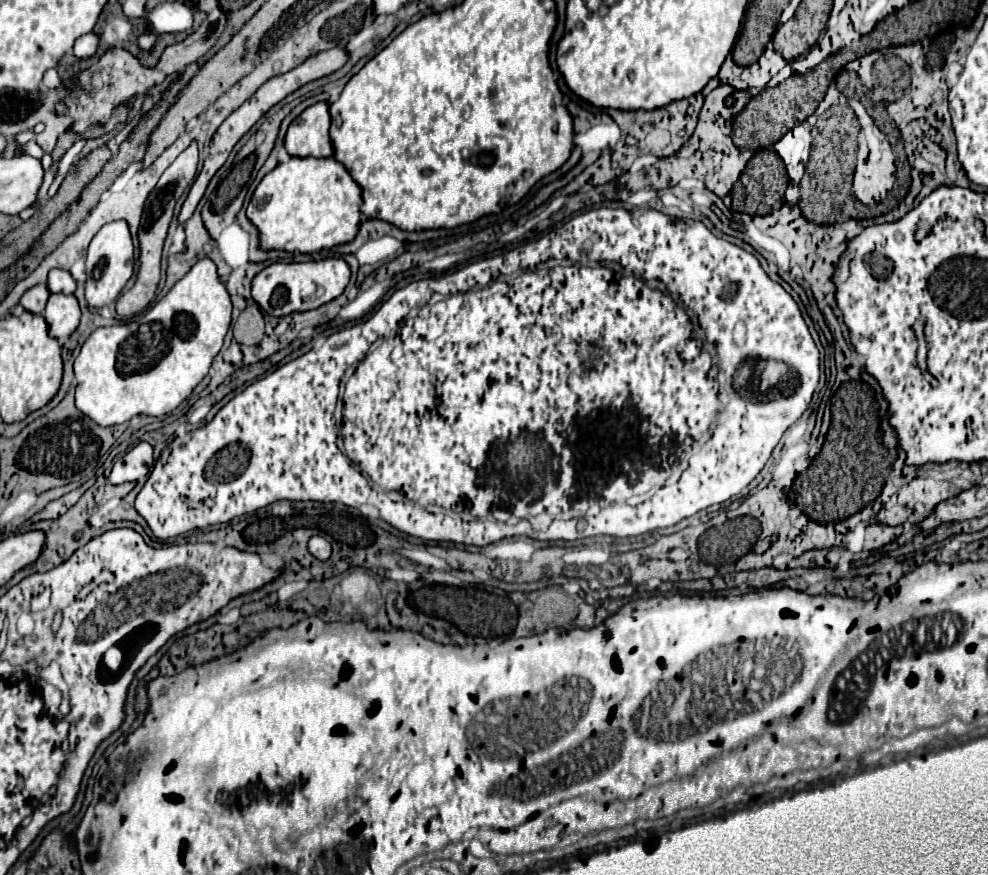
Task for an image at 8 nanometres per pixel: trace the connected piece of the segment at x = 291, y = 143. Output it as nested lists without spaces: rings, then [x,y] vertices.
[[[325,102],[309,106],[287,128],[285,150],[297,158],[331,156],[333,146],[329,138],[329,124],[331,124],[329,106]]]

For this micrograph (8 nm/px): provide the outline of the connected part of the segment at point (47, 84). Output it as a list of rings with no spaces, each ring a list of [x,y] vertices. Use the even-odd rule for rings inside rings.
[[[49,69],[45,72],[42,80],[42,90],[56,89],[60,83],[61,79],[57,73],[57,69]]]

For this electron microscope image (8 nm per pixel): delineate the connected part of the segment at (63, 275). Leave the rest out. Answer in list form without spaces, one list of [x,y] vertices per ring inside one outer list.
[[[55,268],[55,270],[51,270],[49,276],[47,276],[47,288],[49,288],[49,292],[53,292],[53,294],[55,294],[55,292],[73,294],[75,288],[77,288],[77,284],[75,284],[75,280],[71,278],[71,274],[69,274],[67,270]]]

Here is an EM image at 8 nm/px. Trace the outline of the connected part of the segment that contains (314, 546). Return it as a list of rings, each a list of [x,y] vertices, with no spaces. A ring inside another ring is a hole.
[[[313,536],[309,540],[309,552],[319,560],[327,560],[331,556],[331,544],[321,536]]]

